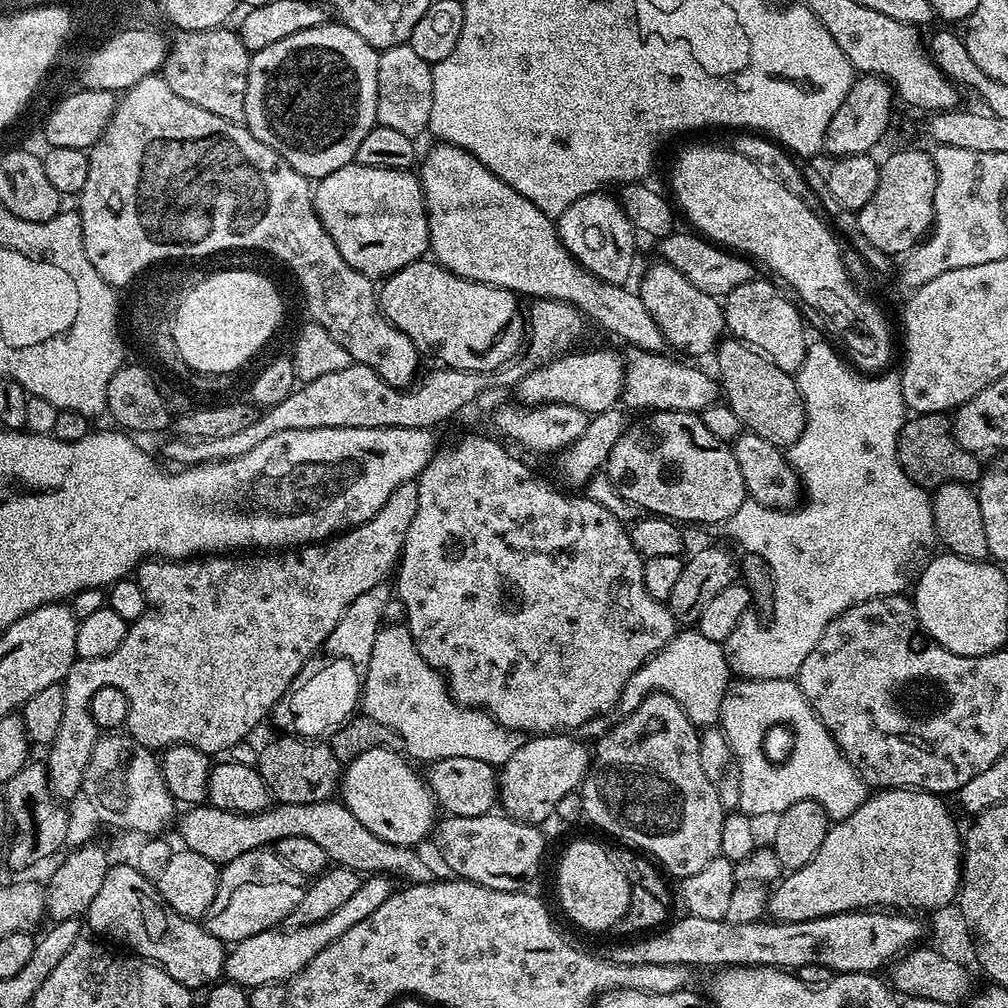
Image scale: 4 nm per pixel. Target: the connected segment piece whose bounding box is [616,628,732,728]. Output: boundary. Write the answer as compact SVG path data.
M686 628L677 631L662 651L656 652L627 680L616 710L620 712L619 715L628 715L638 708L649 693L664 692L682 706L696 727L711 727L720 719L722 702L731 681L732 671L723 645L706 638L697 629Z

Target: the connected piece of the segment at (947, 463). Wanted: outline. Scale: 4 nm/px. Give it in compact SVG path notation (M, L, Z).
M921 412L905 419L896 439L896 457L902 470L925 490L935 490L941 484L975 485L982 475L982 464L971 452L962 450L952 433L952 422L939 412Z

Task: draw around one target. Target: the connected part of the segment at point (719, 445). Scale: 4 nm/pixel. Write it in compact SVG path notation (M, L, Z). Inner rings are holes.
M652 412L650 418L652 421L641 428L625 430L622 438L614 442L614 450L610 450L606 473L609 482L616 487L617 494L645 508L645 513L683 522L685 525L723 525L731 520L734 510L746 502L742 470L738 470L738 462L731 447L725 441L714 438L714 434L702 426L695 412Z

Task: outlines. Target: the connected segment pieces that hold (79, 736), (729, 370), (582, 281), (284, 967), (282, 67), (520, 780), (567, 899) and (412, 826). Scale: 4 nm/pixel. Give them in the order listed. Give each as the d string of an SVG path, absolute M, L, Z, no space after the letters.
M409 482L398 486L398 490L394 490L390 494L390 498L386 498L382 510L378 510L378 514L374 514L374 518L370 518L365 524L349 528L348 531L341 532L327 540L285 551L283 554L212 554L207 558L190 560L149 558L143 561L134 572L134 579L142 586L148 603L148 608L142 614L142 618L129 623L126 638L122 638L122 646L118 646L118 650L114 650L114 654L110 654L106 658L86 658L85 660L77 658L62 682L66 698L62 713L62 727L58 730L58 738L54 738L54 742L47 749L48 760L46 759L48 779L52 782L53 792L64 802L68 802L71 796L79 797L81 795L84 786L84 771L98 739L98 729L90 714L90 698L94 698L95 692L102 690L102 686L118 686L118 690L122 690L126 694L126 698L130 702L127 727L133 738L142 746L153 750L163 750L174 744L185 744L194 746L200 752L215 754L215 752L224 752L227 748L242 743L263 720L269 719L270 710L275 708L278 701L288 693L292 686L292 680L302 670L302 666L324 645L330 630L334 630L334 626L338 626L338 618L342 618L346 606L350 606L350 602L354 602L354 598L358 598L358 594L366 594L366 590L385 583L384 575L388 571L391 573L397 567L400 554L404 550L406 530L410 530L410 522L414 522L414 514L417 510L418 490L415 483Z
M735 338L721 339L715 349L715 356L716 364L720 367L718 383L722 389L723 399L732 407L734 414L738 414L745 429L758 434L758 438L766 438L766 442L781 450L787 450L791 444L798 442L804 429L804 399L801 398L800 390L796 386L796 376L786 370L778 370L778 366L774 366L774 362L767 356Z
M440 142L435 146L437 148L430 149L425 156L423 153L418 164L420 185L428 211L428 247L431 259L456 276L505 288L521 298L561 300L572 304L591 323L593 320L610 335L625 340L625 345L647 352L665 351L666 341L662 330L658 330L658 324L654 322L654 318L650 318L650 310L646 310L646 302L642 302L639 291L632 289L631 292L624 284L611 284L587 272L566 250L566 246L561 244L553 217L538 210L538 206L530 202L530 198L522 198L522 194L518 194L514 186L502 182L502 178L482 166L482 162L474 158L474 154L453 144Z
M372 874L367 878L361 879L358 891L351 896L330 918L322 918L322 922L313 924L303 924L301 928L288 928L281 930L269 930L259 932L245 940L238 940L231 945L230 951L224 958L224 976L231 983L239 984L241 988L250 990L254 986L262 986L266 982L278 982L283 984L291 981L305 968L314 958L314 954L322 954L330 942L342 938L350 926L355 926L362 922L362 918L370 918L386 898L390 898L394 891L393 877L387 874Z
M325 22L310 30L298 30L298 34L290 34L290 38L282 38L252 53L243 123L258 142L270 146L270 150L277 152L309 181L334 174L334 170L355 161L362 138L377 125L379 57L377 48L345 24Z
M533 735L521 742L499 769L498 804L512 819L543 825L543 820L555 813L558 802L583 784L590 767L590 748L572 736L575 735Z
M576 840L566 845L556 864L556 896L560 899L560 908L578 927L588 932L615 929L630 906L633 887L613 853L592 840Z
M383 746L358 754L358 758L347 761L339 778L338 792L350 814L354 814L370 834L378 834L378 838L391 844L420 846L427 836L429 839L437 823L438 805L428 789L427 779L421 773L419 776L411 768L413 765L401 756L394 749Z

